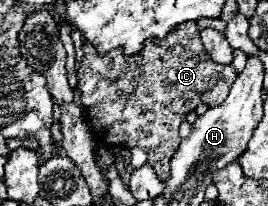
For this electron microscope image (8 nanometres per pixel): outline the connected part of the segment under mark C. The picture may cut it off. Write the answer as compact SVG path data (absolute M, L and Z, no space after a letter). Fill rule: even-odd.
M182 23L166 39L148 39L136 55L124 55L118 49L112 49L106 55L100 55L92 43L82 45L82 61L78 67L78 85L80 101L92 121L92 131L102 147L140 147L148 153L148 165L156 171L158 179L166 179L170 175L170 159L180 143L179 129L190 111L204 103L209 107L218 106L226 99L236 71L230 65L220 65L206 55L206 49L200 41L200 29L196 23Z

